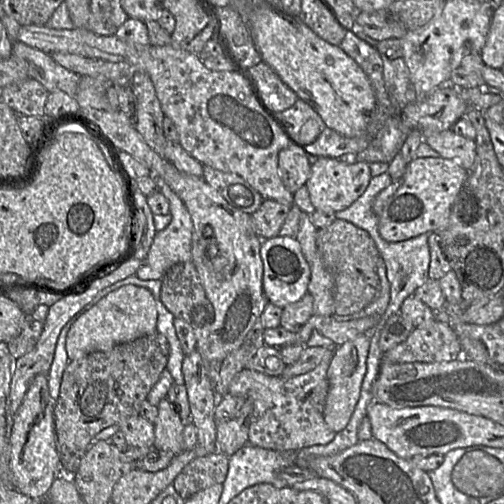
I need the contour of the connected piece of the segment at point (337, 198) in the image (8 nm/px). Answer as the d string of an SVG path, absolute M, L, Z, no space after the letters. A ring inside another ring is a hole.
M319 157L311 167L305 186L315 211L338 212L349 207L365 192L371 178L370 164L367 162L347 164L337 158Z

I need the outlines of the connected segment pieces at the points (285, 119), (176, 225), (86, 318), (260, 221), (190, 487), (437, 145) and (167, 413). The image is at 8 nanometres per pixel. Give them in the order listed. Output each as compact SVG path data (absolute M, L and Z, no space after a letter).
M300 98L292 107L283 111L277 111L277 113L273 115L273 118L284 129L290 140L294 144L302 147L314 142L324 128L328 128L318 113L307 102Z
M159 181L159 192L169 201L169 214L171 222L161 231L156 232L147 257L136 272L141 280L161 280L165 273L174 265L191 260L191 237L193 222L181 199L165 183Z
M125 285L111 291L89 310L81 314L70 327L66 337L68 358L78 360L94 352L109 351L117 345L157 333L155 299L147 288Z
M264 200L251 214L252 226L258 237L269 239L279 236L279 231L291 207L275 200Z
M213 452L190 462L177 475L173 486L182 499L189 499L196 493L216 484L223 484L228 473L229 457Z
M452 130L430 134L426 136L425 142L440 157L459 161L466 170L471 169L475 162L476 140L467 139Z
M164 398L158 405L158 417L154 423L154 448L158 451L170 452L179 455L184 449L183 428L184 423L175 412L170 402Z

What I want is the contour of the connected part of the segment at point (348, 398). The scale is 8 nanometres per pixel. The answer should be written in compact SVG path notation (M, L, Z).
M363 334L335 347L327 371L329 389L323 412L326 425L335 433L346 428L360 398L362 383L367 372L370 343L371 338Z

